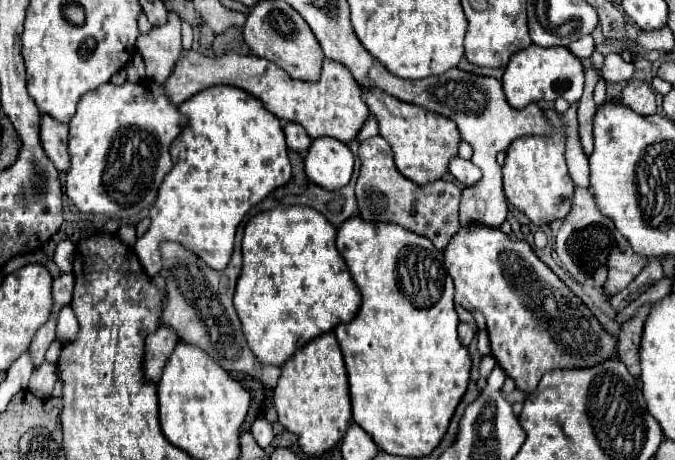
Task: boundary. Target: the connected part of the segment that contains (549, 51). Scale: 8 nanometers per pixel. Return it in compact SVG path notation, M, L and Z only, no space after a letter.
M530 44L510 58L502 76L502 86L512 108L524 108L530 102L542 100L554 102L556 98L578 102L584 88L584 68L568 48L540 48L536 44Z

